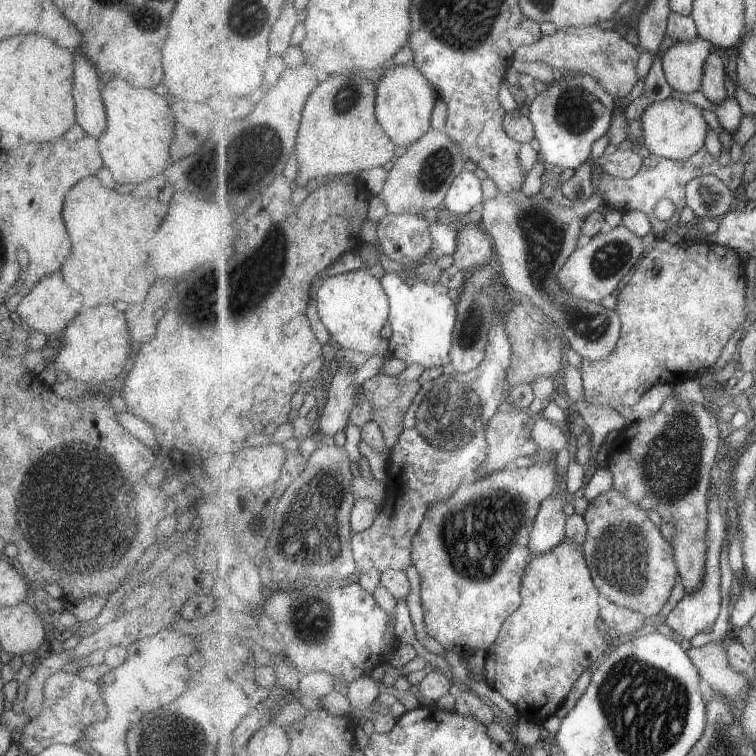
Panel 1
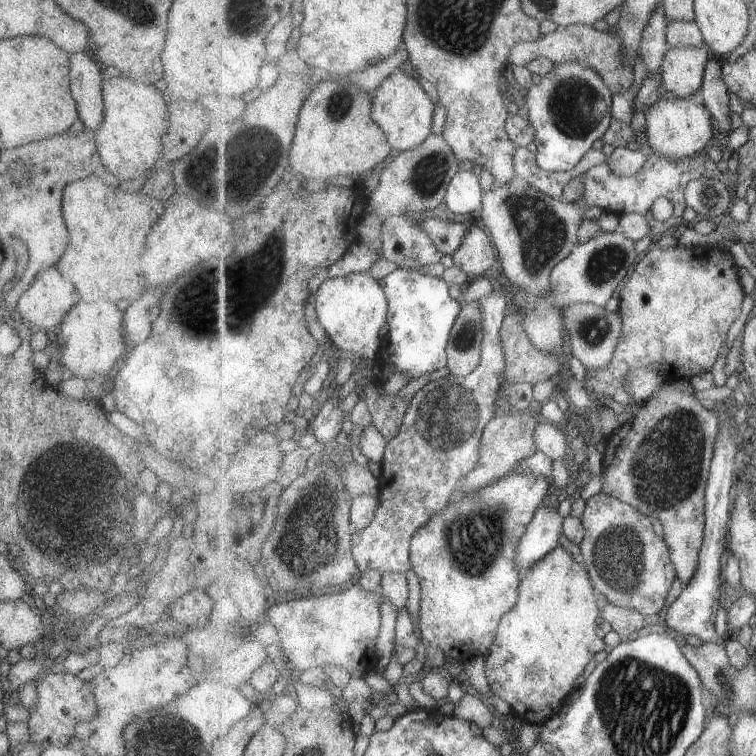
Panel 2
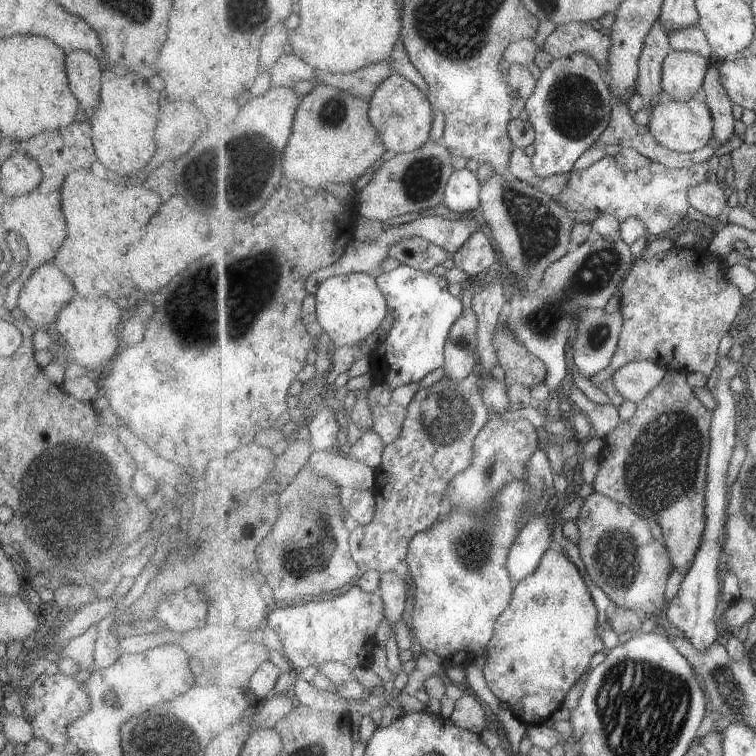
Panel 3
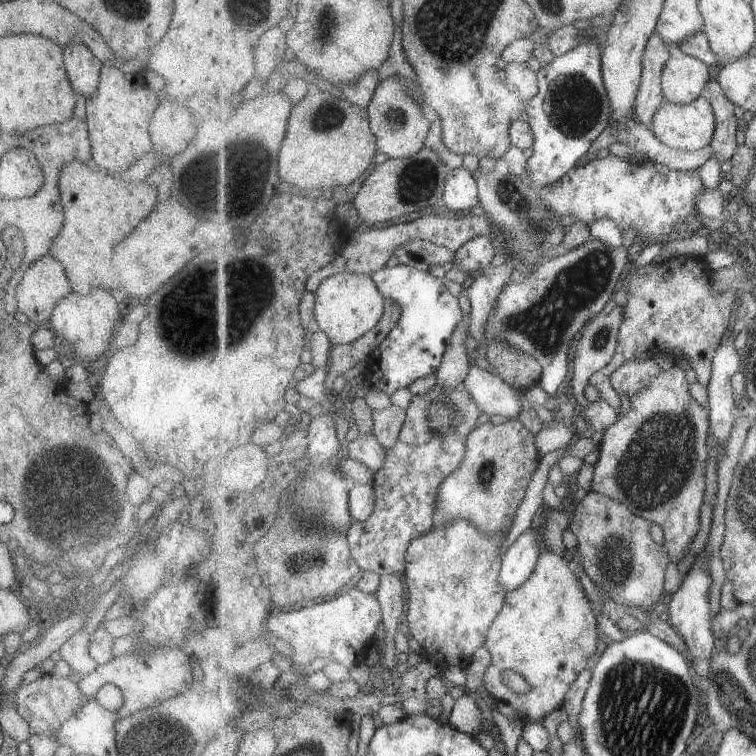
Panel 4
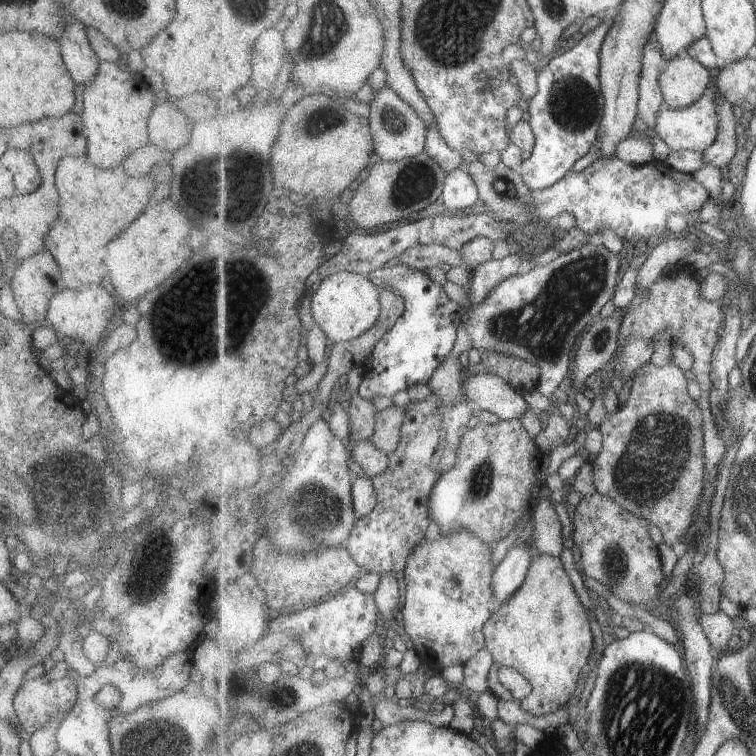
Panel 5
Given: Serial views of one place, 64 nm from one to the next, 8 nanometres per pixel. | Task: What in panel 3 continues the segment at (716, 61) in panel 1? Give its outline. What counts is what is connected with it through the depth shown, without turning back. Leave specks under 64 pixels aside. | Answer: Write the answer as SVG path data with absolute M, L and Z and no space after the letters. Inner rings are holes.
M711 66L705 78L703 90L706 93L706 102L714 117L714 145L723 146L735 135L735 123L738 116L733 114L733 102L727 90L720 82L720 68Z

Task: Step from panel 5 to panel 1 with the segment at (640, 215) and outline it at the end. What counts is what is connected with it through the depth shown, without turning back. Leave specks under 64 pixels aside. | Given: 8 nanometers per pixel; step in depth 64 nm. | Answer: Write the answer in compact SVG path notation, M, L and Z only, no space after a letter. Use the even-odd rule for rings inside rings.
M701 148L692 158L688 160L668 160L662 157L657 157L657 154L650 154L645 159L643 168L639 170L634 178L622 178L615 177L609 174L605 168L599 170L599 167L595 167L592 171L593 176L593 188L595 188L595 194L601 194L603 196L603 210L619 211L623 214L627 212L633 212L633 210L639 210L645 212L651 220L653 232L665 234L670 230L674 230L679 224L679 216L685 208L685 186L691 182L694 178L701 177L702 175L717 176L720 180L723 180L727 184L731 191L737 190L741 184L743 184L743 172L745 172L745 162L738 160L737 162L729 163L727 166L721 166L719 158L713 156L707 148ZM667 198L675 205L676 211L669 218L669 220L659 220L655 216L655 206L659 200Z

